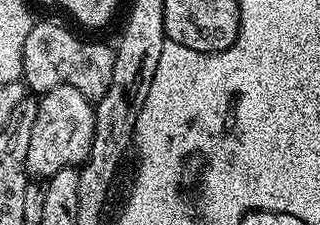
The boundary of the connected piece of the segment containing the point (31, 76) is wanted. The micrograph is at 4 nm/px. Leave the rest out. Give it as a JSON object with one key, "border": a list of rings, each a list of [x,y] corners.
{"border":[[[35,22],[28,33],[28,41],[24,41],[22,79],[31,92],[38,91],[34,93],[45,93],[60,85],[72,85],[72,89],[80,89],[86,99],[97,101],[104,97],[112,82],[113,64],[114,47],[111,44],[81,39],[58,23]]]}

